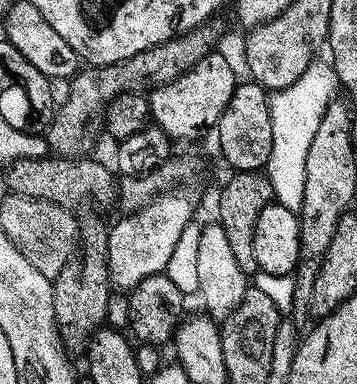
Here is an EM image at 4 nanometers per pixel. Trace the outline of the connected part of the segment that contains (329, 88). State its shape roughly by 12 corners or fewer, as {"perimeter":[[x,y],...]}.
{"perimeter":[[332,64],[274,92],[267,180],[300,214],[307,147],[339,93]]}

